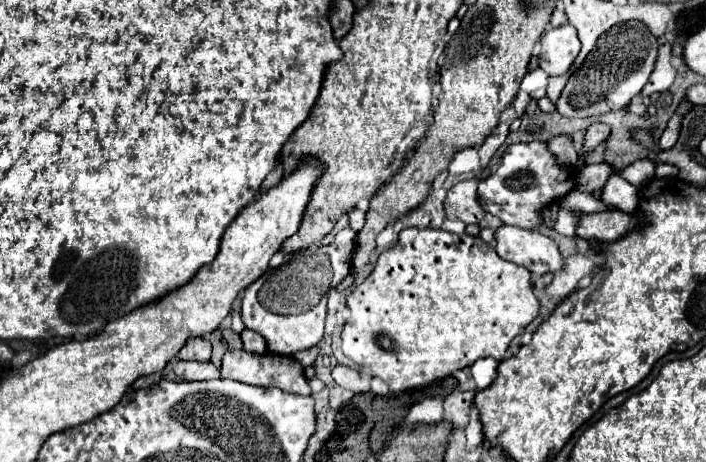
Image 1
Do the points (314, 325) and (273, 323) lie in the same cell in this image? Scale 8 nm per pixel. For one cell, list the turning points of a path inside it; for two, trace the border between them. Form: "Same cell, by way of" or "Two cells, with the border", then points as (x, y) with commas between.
Same cell, by way of (293, 324)

